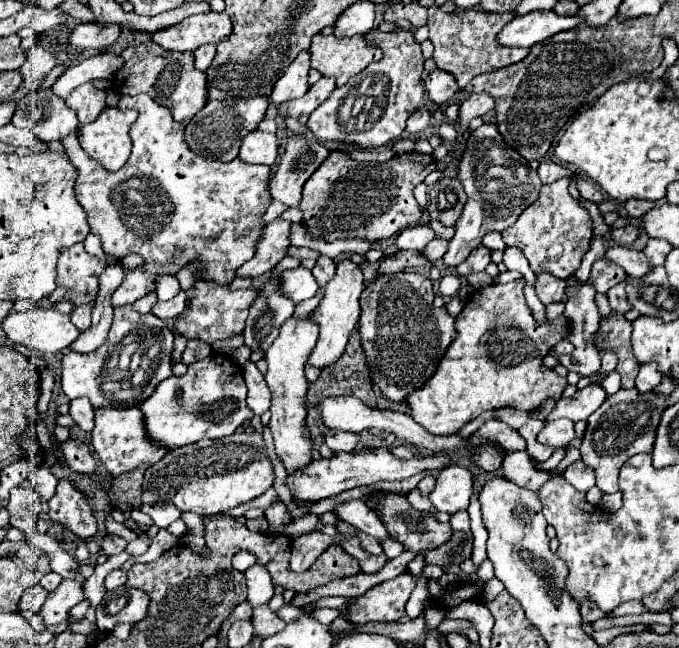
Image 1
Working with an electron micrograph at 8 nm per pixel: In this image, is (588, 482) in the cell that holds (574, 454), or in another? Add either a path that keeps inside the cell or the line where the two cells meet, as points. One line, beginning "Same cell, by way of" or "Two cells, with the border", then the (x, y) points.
Two cells, with the border (561, 474), (566, 471), (566, 468), (568, 468), (570, 464), (574, 464), (574, 462), (578, 461), (583, 461)

